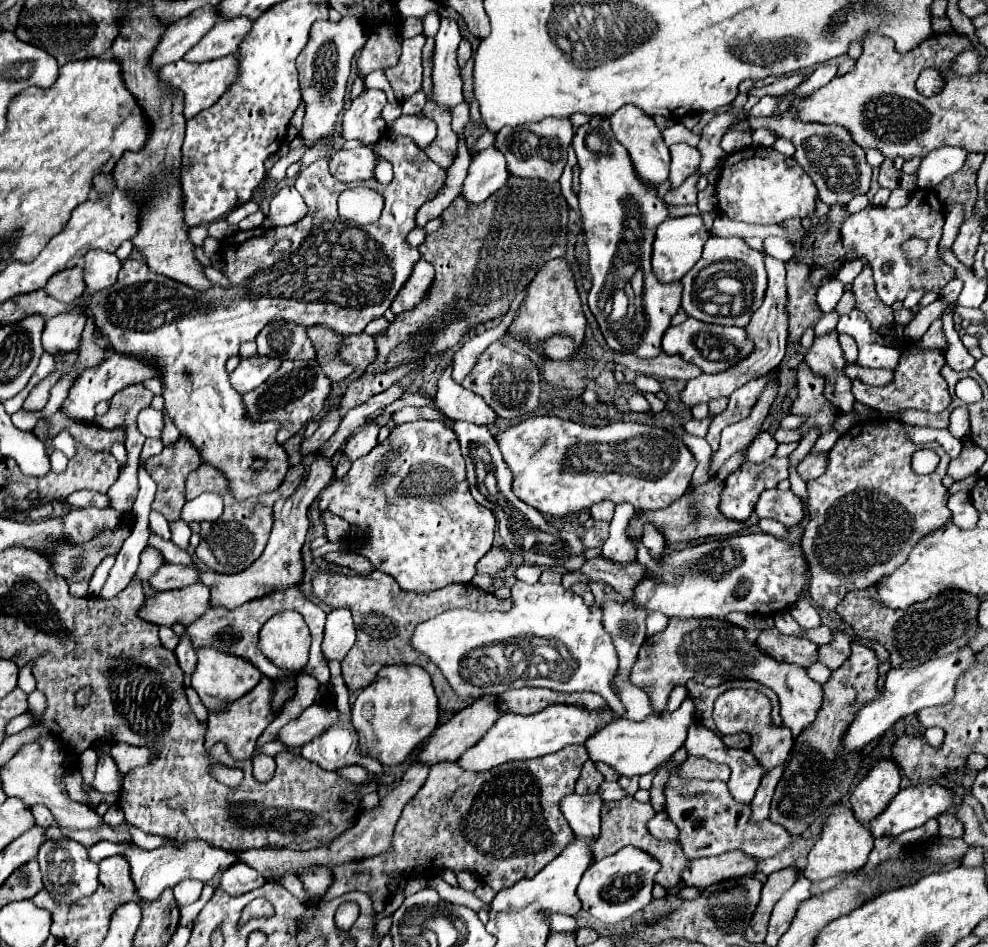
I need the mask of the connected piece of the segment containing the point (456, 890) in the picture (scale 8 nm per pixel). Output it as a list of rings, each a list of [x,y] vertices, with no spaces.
[[[434,877],[428,881],[428,885],[432,889],[436,889],[442,897],[446,897],[446,901],[450,903],[456,903],[456,905],[466,905],[466,907],[472,907],[474,911],[480,911],[480,909],[488,909],[488,905],[484,905],[474,893],[468,893],[464,891],[462,887],[452,887],[448,883],[444,883],[440,877]]]

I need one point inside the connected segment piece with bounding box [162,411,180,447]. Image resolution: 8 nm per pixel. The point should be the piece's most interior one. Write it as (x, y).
(170, 435)

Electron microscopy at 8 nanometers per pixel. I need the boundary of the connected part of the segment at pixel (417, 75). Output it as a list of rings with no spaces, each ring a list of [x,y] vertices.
[[[424,35],[412,39],[402,39],[402,55],[396,67],[384,69],[392,89],[398,91],[398,97],[408,99],[422,87],[422,47],[426,43]]]

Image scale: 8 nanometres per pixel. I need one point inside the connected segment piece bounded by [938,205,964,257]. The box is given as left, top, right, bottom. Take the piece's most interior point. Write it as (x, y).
(954, 215)

